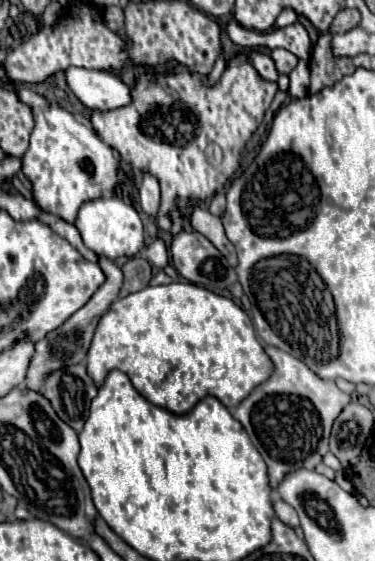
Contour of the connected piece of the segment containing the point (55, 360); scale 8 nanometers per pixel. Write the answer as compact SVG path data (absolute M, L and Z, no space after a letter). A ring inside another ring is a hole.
M100 256L98 264L100 264L100 268L106 274L106 282L60 328L52 330L50 334L46 334L42 340L38 340L34 344L34 356L30 358L30 366L28 366L28 372L26 372L26 388L28 390L42 392L42 384L46 382L46 376L50 376L50 372L56 372L58 368L66 368L66 364L80 364L80 362L84 362L86 352L88 352L90 342L92 342L92 336L94 336L94 330L96 330L96 324L98 324L100 316L108 310L108 306L116 300L118 290L122 286L122 272L120 272L120 268L116 264L112 264L112 260Z

